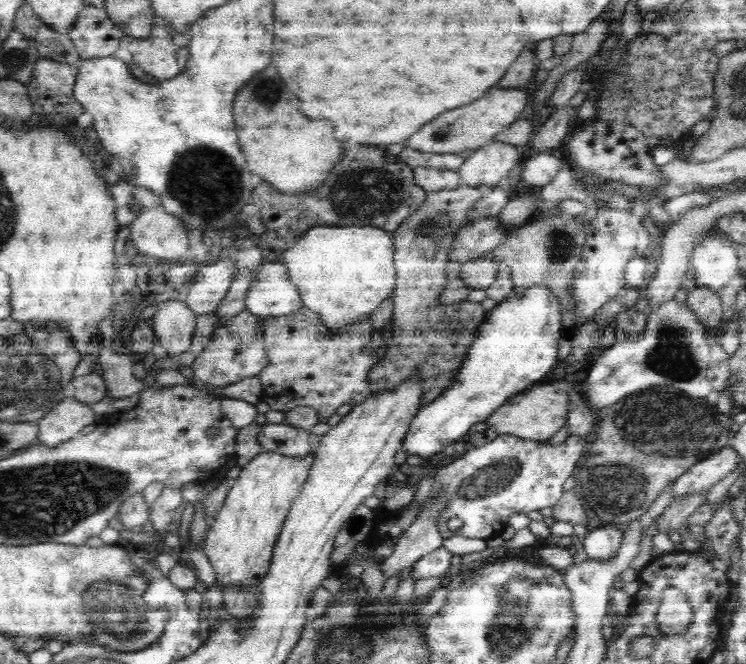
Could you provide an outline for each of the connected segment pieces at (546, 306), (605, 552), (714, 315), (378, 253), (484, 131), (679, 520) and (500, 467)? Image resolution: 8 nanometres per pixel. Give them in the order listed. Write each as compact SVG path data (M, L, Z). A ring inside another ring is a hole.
M532 283L520 297L512 294L504 298L477 328L468 357L456 370L455 381L431 403L419 408L405 434L404 452L432 458L454 440L464 440L476 422L486 420L516 392L546 381L560 362L558 343L565 333L559 298L550 287Z
M606 525L588 531L583 539L583 547L590 560L612 558L622 544L623 532L616 525Z
M690 285L687 301L694 308L698 321L708 327L710 332L716 333L722 316L722 302L718 293L708 287Z
M316 225L300 234L300 238L292 239L290 247L278 257L286 265L290 281L298 287L304 307L316 312L330 332L336 332L355 323L362 315L370 315L380 302L392 296L397 275L394 253L393 235L388 231L373 226Z
M496 88L486 98L480 98L474 104L460 106L456 110L446 110L438 118L422 126L416 134L412 134L412 138L408 138L408 146L418 151L440 154L475 150L516 121L519 113L526 108L529 97L527 92L526 88L510 91Z
M694 493L674 499L656 518L658 532L668 533L680 528L687 518L704 503L706 503L704 493L701 495Z
M499 434L488 444L468 448L458 459L437 470L430 494L418 506L411 507L407 504L394 512L377 515L375 528L366 542L373 548L379 543L393 544L395 547L398 538L438 493L448 495L448 504L436 522L438 531L445 540L454 535L480 540L501 537L509 516L532 510L540 511L546 506L553 507L560 500L564 493L562 485L572 476L575 462L584 454L584 442L584 437L569 435L564 442L551 446L548 445L548 439ZM454 517L462 518L463 524L459 529L450 530L448 520Z

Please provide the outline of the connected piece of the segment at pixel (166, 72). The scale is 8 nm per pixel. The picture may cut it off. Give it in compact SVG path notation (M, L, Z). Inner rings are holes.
M152 26L148 38L144 39L124 35L120 37L119 46L132 54L132 63L137 68L160 81L182 72L177 62L177 46L173 43L172 33L162 26Z

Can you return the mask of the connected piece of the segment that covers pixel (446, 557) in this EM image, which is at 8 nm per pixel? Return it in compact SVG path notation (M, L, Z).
M444 547L426 554L413 565L412 573L415 581L428 577L441 577L444 584L453 581L455 570L451 566L452 557L451 552Z

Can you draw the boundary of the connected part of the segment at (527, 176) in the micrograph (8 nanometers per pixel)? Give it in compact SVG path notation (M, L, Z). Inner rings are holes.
M548 151L539 152L525 162L520 174L521 180L526 182L529 188L547 185L566 163L563 158L548 154Z

